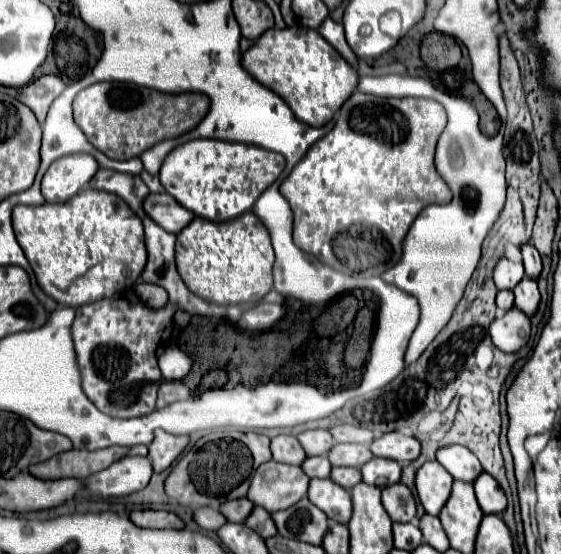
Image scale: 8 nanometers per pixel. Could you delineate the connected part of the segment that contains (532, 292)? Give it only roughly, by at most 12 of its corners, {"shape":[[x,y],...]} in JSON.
{"shape":[[525,277],[515,289],[515,307],[533,317],[541,295]]}

